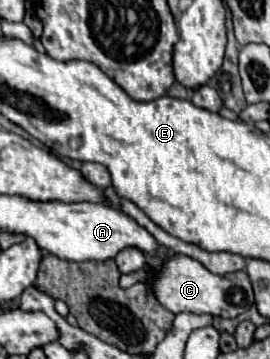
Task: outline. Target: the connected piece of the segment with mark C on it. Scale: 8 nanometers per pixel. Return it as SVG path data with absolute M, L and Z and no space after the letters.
M169 256L165 268L161 270L161 276L155 282L147 282L151 288L155 288L155 296L159 302L171 310L177 312L193 312L193 314L211 314L221 318L237 318L239 314L247 312L249 306L253 306L253 288L247 272L231 272L225 276L217 276L209 272L201 262L189 258L189 256Z

